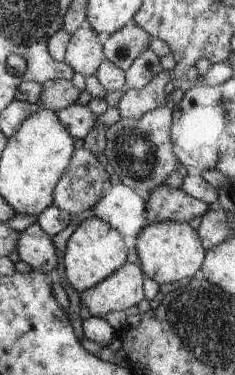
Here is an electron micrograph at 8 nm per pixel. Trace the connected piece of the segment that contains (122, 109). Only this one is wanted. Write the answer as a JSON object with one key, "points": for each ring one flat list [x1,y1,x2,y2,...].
{"points":[[162,70,146,86,126,89,119,99,117,109,122,117,139,119,144,113,164,107,169,98,170,71]]}

